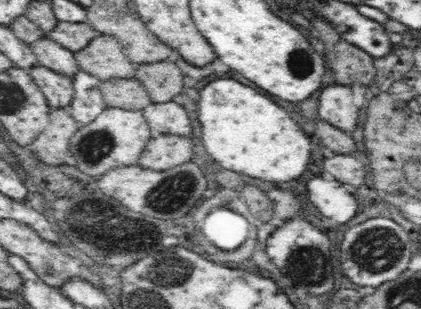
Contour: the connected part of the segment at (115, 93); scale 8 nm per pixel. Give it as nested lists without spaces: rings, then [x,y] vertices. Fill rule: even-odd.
[[[134,76],[129,79],[111,78],[102,82],[101,89],[106,96],[106,104],[114,108],[140,110],[150,105],[150,95],[144,85]]]

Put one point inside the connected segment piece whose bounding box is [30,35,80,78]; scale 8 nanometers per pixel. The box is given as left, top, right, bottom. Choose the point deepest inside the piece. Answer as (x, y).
(49, 53)

